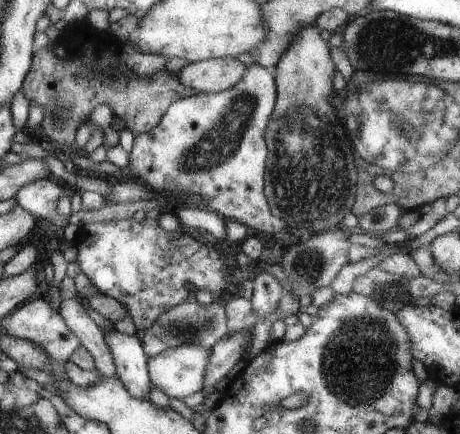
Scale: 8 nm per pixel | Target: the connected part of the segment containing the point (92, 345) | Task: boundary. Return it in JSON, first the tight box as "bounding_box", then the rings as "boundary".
{"bounding_box":[58,297,116,377],"boundary":[[[74,297],[69,300],[62,300],[58,313],[66,319],[66,325],[76,333],[82,347],[85,347],[92,355],[96,364],[96,371],[101,377],[116,377],[116,365],[114,365],[112,354],[106,345],[101,328],[94,322],[94,319],[84,311],[84,300]]]}

